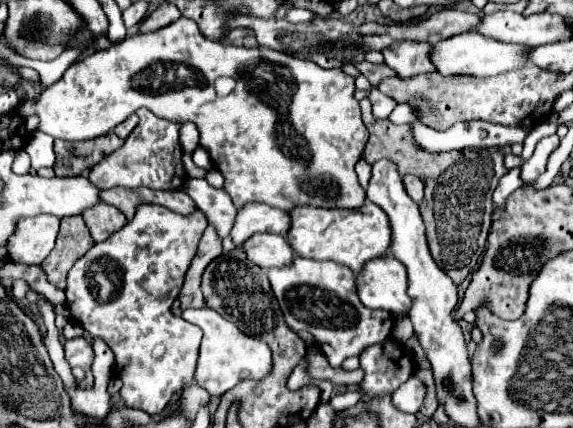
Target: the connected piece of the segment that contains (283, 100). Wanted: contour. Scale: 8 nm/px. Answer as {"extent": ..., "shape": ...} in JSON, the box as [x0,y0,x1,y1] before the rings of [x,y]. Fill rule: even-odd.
{"extent":[28,17,368,211],"shape":[[[180,17],[180,19],[172,21],[170,25],[158,29],[158,31],[152,31],[152,33],[126,37],[118,45],[112,45],[108,49],[100,49],[100,51],[96,51],[96,53],[92,53],[92,55],[72,63],[66,69],[66,73],[62,75],[60,81],[56,81],[52,87],[44,89],[38,95],[36,103],[28,101],[30,113],[36,113],[40,117],[38,129],[48,133],[48,135],[52,135],[54,139],[64,139],[64,141],[84,141],[84,139],[96,139],[100,135],[106,135],[108,131],[112,131],[118,123],[122,123],[126,117],[130,117],[140,107],[150,109],[160,119],[170,119],[170,121],[178,121],[178,123],[192,121],[198,127],[198,131],[200,131],[200,147],[210,153],[216,169],[222,175],[226,175],[224,189],[230,193],[230,197],[232,197],[236,207],[240,207],[244,203],[250,203],[250,201],[258,201],[258,203],[266,203],[266,205],[272,205],[276,209],[282,209],[282,211],[290,211],[296,205],[314,205],[314,207],[328,207],[328,209],[332,209],[332,207],[358,209],[366,201],[366,193],[362,193],[362,187],[360,187],[356,171],[354,171],[354,165],[358,163],[358,159],[360,159],[360,155],[364,151],[364,145],[368,141],[368,129],[362,125],[360,111],[358,111],[358,101],[354,99],[354,77],[344,75],[340,69],[322,69],[316,63],[294,59],[288,53],[274,51],[274,49],[268,49],[268,47],[260,47],[258,45],[254,49],[248,49],[248,47],[242,47],[242,45],[226,45],[226,43],[210,41],[210,39],[206,39],[200,33],[198,25],[192,19],[186,19],[186,17]],[[222,75],[230,75],[230,77],[236,75],[236,87],[226,97],[218,97],[218,93],[214,89],[214,81],[218,77],[222,77]]]}

